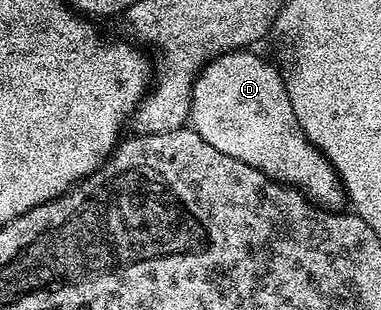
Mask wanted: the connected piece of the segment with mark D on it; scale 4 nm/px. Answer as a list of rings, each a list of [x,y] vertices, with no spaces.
[[[247,48],[213,56],[192,83],[191,128],[196,130],[210,147],[229,153],[242,163],[250,163],[258,171],[282,185],[300,190],[309,201],[333,211],[345,204],[344,186],[336,168],[319,149],[308,142],[300,129],[284,86],[284,75],[268,61],[263,61]]]

